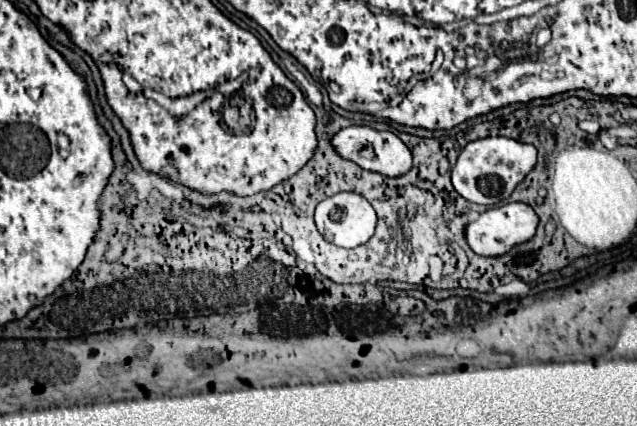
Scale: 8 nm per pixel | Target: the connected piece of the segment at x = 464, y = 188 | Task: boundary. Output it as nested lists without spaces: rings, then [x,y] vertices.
[[[486,137],[468,143],[452,169],[454,189],[470,203],[496,205],[510,197],[514,187],[534,169],[536,165],[536,147],[524,145],[506,137]]]

